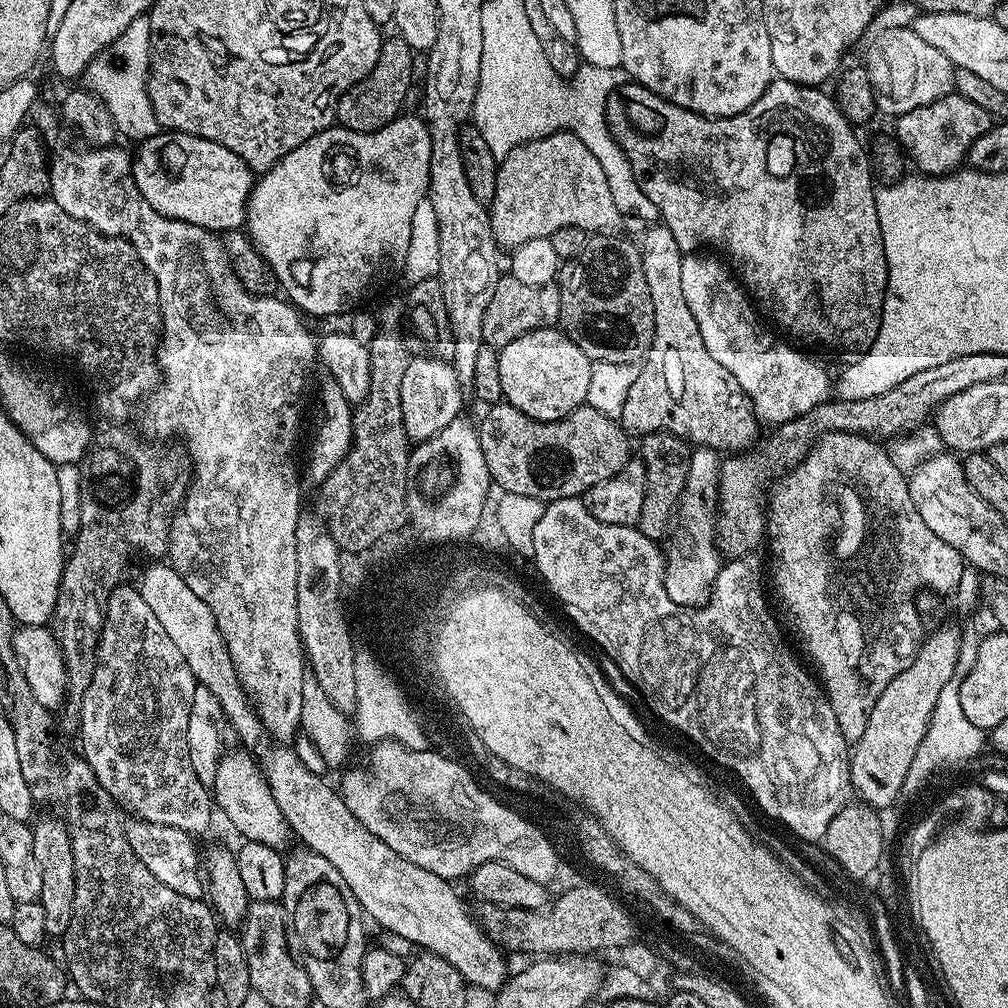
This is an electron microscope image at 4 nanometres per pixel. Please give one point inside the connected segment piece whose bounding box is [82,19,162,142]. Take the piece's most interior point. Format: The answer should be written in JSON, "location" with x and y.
{"location":[118,76]}

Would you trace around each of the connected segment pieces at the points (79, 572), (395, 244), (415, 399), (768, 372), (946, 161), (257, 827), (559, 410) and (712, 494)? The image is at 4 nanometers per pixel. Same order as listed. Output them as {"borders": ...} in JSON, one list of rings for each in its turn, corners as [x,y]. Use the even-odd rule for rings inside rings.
{"borders":[[[[108,426],[105,432],[97,431],[95,433],[92,444],[88,448],[88,452],[84,455],[82,463],[79,465],[80,482],[81,482],[81,526],[70,544],[70,551],[67,553],[64,561],[64,573],[60,579],[60,589],[58,590],[58,602],[52,611],[50,627],[52,633],[56,636],[58,646],[62,650],[62,658],[64,659],[64,669],[66,670],[66,678],[68,679],[68,687],[66,696],[69,701],[79,702],[84,699],[86,690],[90,686],[90,682],[94,678],[94,670],[96,669],[96,651],[100,645],[100,631],[104,628],[104,612],[108,609],[108,599],[113,590],[119,588],[125,579],[124,571],[132,564],[135,556],[152,556],[148,558],[164,558],[168,555],[168,539],[172,533],[172,518],[176,515],[179,507],[184,502],[184,497],[188,495],[189,487],[192,483],[192,462],[188,459],[188,455],[181,447],[165,446],[163,443],[156,442],[147,444],[144,440],[139,440],[132,432],[123,432],[123,427]]],[[[401,114],[386,126],[382,126],[382,130],[377,132],[355,132],[349,128],[333,126],[325,132],[314,134],[306,142],[302,142],[302,146],[290,150],[290,154],[286,154],[272,169],[263,173],[253,183],[252,192],[248,195],[246,232],[251,237],[253,246],[269,263],[283,295],[301,313],[307,314],[309,317],[311,317],[310,315],[336,316],[339,312],[344,311],[347,313],[349,310],[363,305],[360,303],[371,294],[372,288],[378,287],[379,284],[388,284],[395,276],[399,277],[403,273],[406,266],[406,254],[410,254],[410,226],[414,226],[414,210],[418,206],[418,202],[422,202],[427,197],[429,182],[430,134],[427,124],[419,115]]],[[[423,354],[409,359],[402,374],[402,422],[406,426],[409,441],[419,442],[438,434],[450,422],[461,415],[460,407],[464,404],[465,389],[456,376],[456,371],[447,360],[441,360],[431,354]]],[[[715,255],[684,256],[682,294],[686,297],[686,306],[690,306],[690,314],[694,314],[694,322],[698,322],[698,334],[702,334],[706,350],[710,350],[710,355],[726,366],[734,382],[742,386],[757,421],[764,423],[765,420],[773,426],[786,424],[829,399],[830,376],[828,380],[827,370],[816,361],[819,359],[777,335],[758,315],[737,277]]],[[[949,94],[933,104],[910,110],[910,114],[895,117],[894,124],[895,143],[902,149],[911,167],[913,164],[917,173],[926,176],[946,176],[961,167],[970,146],[974,146],[974,142],[978,142],[978,138],[993,127],[994,116],[967,98]]],[[[237,749],[227,751],[220,760],[212,785],[213,801],[229,817],[241,839],[281,849],[285,847],[288,836],[291,837],[291,828],[278,808],[278,802],[274,801],[274,796],[270,794],[269,784],[266,783],[256,758],[247,749]]],[[[559,327],[522,334],[499,349],[498,371],[504,400],[535,420],[561,420],[586,401],[593,361]]],[[[692,448],[690,470],[686,474],[686,486],[680,495],[675,527],[680,529],[667,541],[664,585],[666,594],[689,610],[707,604],[712,597],[712,587],[720,573],[722,557],[716,546],[716,514],[718,511],[718,478],[722,456],[714,448]]]]}

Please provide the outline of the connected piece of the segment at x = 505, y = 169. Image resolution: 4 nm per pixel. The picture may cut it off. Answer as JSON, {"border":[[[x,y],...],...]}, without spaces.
{"border":[[[555,132],[546,138],[531,140],[502,157],[497,170],[497,192],[490,203],[488,217],[492,223],[492,237],[504,250],[514,250],[522,242],[534,238],[550,237],[563,227],[577,227],[588,234],[616,234],[621,231],[622,221],[622,213],[614,206],[614,196],[606,183],[602,162],[598,162],[572,132]]]}

